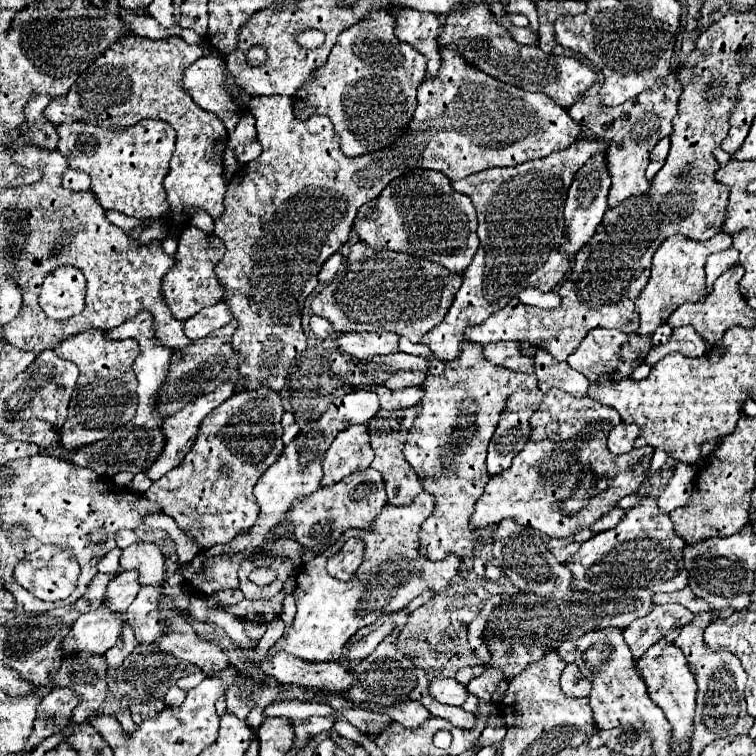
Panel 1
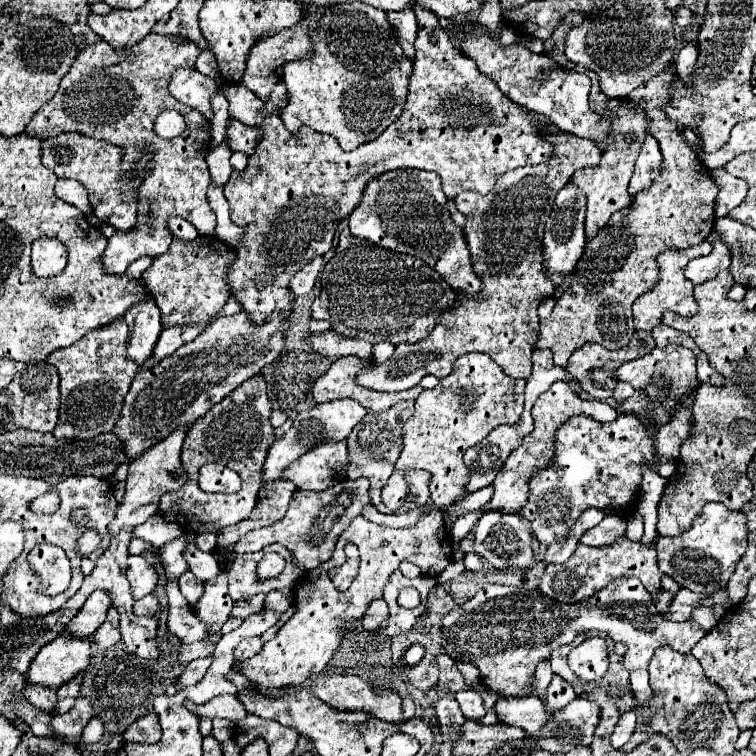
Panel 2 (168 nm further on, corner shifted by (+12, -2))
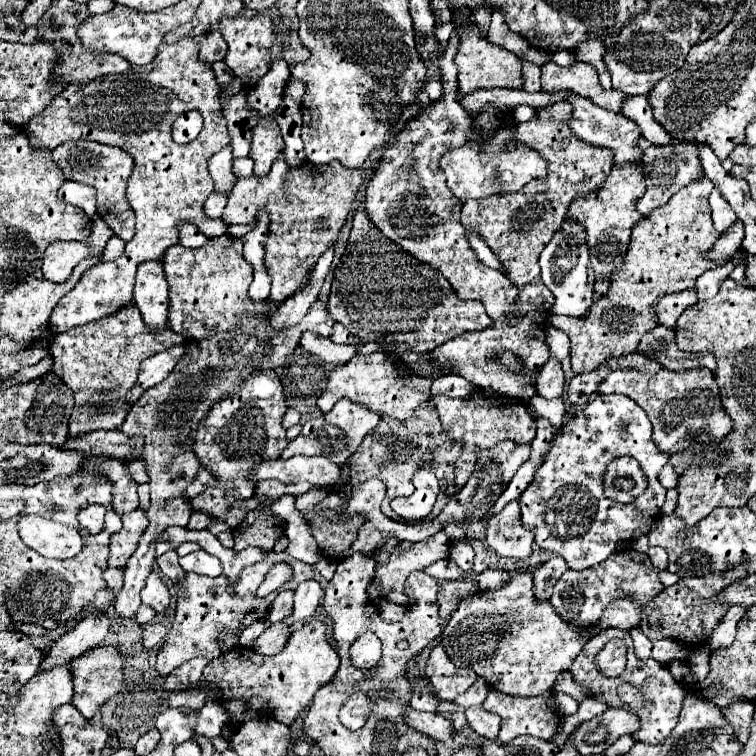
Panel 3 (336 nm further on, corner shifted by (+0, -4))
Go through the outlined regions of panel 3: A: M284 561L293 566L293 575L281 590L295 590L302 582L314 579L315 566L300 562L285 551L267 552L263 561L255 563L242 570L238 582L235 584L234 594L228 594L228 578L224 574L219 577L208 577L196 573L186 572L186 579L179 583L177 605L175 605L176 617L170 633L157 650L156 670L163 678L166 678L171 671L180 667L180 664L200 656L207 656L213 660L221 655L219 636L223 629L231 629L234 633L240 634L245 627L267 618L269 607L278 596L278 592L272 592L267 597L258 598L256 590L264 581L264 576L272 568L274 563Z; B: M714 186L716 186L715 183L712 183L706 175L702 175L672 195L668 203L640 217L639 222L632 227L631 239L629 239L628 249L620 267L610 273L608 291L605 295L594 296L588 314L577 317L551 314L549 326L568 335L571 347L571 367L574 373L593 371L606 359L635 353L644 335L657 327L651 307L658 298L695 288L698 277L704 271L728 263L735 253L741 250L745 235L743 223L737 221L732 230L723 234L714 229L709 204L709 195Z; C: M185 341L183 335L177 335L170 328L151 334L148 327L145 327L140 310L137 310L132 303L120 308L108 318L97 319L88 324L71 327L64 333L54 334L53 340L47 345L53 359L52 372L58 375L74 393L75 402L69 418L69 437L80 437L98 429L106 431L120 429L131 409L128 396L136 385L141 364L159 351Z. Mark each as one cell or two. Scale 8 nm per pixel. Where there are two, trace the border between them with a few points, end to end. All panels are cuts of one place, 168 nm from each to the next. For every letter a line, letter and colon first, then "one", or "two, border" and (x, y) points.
A: one
B: two, border (721, 234), (702, 255), (704, 258), (719, 265)
C: one

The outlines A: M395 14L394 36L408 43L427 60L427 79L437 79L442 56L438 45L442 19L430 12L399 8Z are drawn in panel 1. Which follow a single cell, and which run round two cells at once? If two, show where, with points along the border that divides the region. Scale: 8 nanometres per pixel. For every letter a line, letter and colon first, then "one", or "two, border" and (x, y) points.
A: one

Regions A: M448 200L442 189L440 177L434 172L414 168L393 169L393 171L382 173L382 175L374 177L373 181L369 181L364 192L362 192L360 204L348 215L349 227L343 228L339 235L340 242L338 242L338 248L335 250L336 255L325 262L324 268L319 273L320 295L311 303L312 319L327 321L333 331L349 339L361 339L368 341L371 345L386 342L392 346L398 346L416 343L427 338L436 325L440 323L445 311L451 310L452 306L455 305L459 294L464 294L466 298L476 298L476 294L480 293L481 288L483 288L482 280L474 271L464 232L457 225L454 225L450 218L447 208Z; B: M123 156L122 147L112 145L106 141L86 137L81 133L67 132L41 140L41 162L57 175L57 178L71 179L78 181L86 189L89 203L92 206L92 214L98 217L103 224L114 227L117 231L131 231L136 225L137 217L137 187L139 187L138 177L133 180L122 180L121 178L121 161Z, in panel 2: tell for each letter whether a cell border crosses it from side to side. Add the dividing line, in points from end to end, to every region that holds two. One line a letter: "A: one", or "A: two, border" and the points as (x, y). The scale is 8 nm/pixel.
A: two, border (349, 227), (348, 229), (356, 236), (397, 252), (417, 256), (425, 261), (457, 295)
B: one

